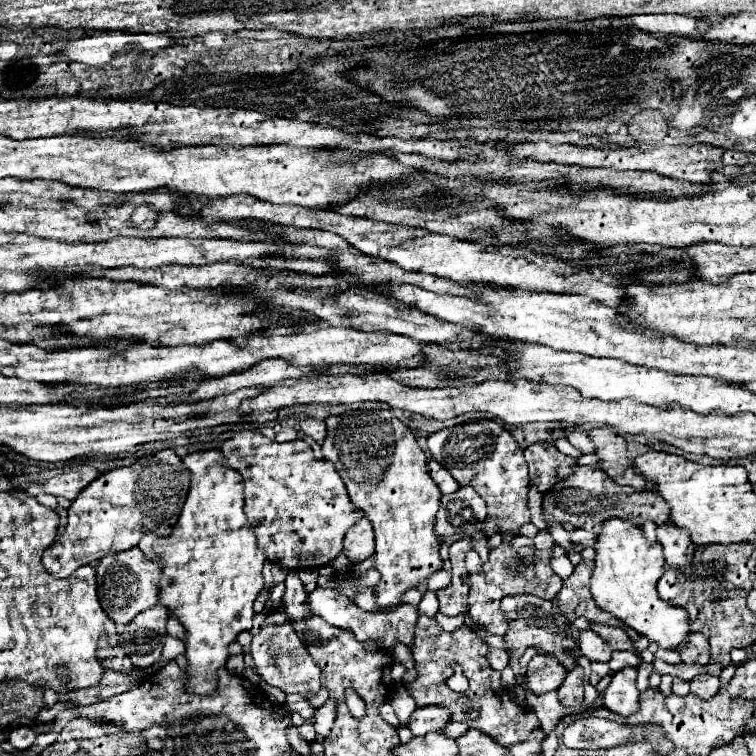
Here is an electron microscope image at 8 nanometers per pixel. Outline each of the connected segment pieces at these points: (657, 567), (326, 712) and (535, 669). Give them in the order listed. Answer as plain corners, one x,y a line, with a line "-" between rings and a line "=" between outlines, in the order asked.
612,518
602,526
594,548
596,568
590,588
596,604
664,650
678,650
684,646
690,636
688,612
680,606
664,602
656,592
656,584
666,566
660,544
650,546
642,534
642,528
632,526
628,520
=
330,698
322,708
316,710
314,714
314,727
315,731
320,736
329,736
332,724
334,724
334,718
336,718
336,702
=
536,654
530,664
528,664
528,688
534,694
546,694
552,690
558,690
560,684
564,682
564,676
568,674
566,668
560,668
560,664
556,664
556,660
552,660
552,656
540,656

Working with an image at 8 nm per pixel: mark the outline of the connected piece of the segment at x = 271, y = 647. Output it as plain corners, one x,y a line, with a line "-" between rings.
280,626
264,630
252,638
250,654
256,662
256,672
262,676
264,682
270,686
280,688
286,694
298,692
302,696
314,696
320,690
320,668
314,664
310,654
306,652
306,646
298,640
296,634
282,634

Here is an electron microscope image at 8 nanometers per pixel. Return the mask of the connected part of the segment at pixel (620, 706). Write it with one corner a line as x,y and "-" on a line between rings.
624,668
622,672
614,674
604,692
604,708
620,716
630,716
638,710
638,702
640,692
636,688
636,668

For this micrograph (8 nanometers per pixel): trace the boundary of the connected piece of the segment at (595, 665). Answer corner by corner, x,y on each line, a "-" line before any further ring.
592,662
592,674
590,674
590,684
596,686
606,674
610,674
610,666
608,664
600,664
600,662

